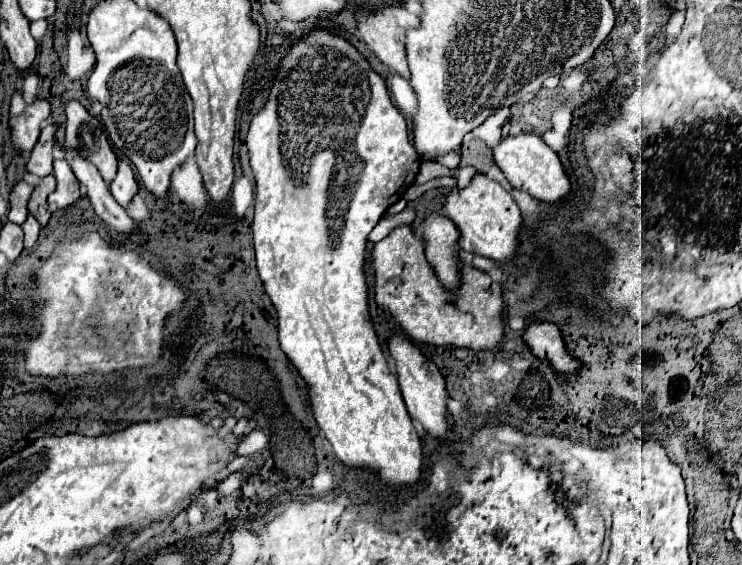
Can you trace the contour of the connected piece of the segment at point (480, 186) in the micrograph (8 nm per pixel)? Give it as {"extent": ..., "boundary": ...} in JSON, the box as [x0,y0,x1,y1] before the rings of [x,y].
{"extent":[442,173,522,261],"boundary":[[[476,173],[468,187],[452,189],[442,199],[442,215],[448,217],[460,231],[458,245],[468,253],[488,257],[492,261],[510,261],[516,253],[516,235],[522,223],[520,209],[512,195],[496,181]]]}

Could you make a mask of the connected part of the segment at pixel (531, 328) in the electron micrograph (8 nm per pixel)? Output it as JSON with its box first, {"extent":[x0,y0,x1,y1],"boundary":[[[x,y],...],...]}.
{"extent":[522,321,580,373],"boundary":[[[532,321],[522,333],[522,339],[536,357],[548,359],[560,373],[574,373],[580,367],[580,361],[568,355],[562,335],[554,323]]]}

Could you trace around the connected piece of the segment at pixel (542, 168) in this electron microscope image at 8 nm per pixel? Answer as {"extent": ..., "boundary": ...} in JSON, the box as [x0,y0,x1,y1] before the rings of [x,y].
{"extent":[492,133,570,201],"boundary":[[[520,133],[520,135],[508,135],[500,139],[500,143],[492,149],[494,163],[500,167],[508,183],[516,189],[526,191],[534,199],[540,201],[558,201],[570,191],[570,181],[564,173],[564,167],[558,159],[558,155],[542,141],[540,135],[534,133]]]}

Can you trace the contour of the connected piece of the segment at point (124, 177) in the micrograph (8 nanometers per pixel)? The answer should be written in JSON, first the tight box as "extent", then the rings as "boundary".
{"extent":[110,157,138,207],"boundary":[[[118,157],[118,171],[116,171],[116,177],[114,177],[112,183],[110,183],[110,193],[112,193],[112,197],[114,197],[122,207],[126,207],[126,205],[132,201],[136,189],[138,189],[138,183],[136,183],[136,179],[134,179],[134,171],[130,169],[130,165],[128,165],[124,159]]]}

